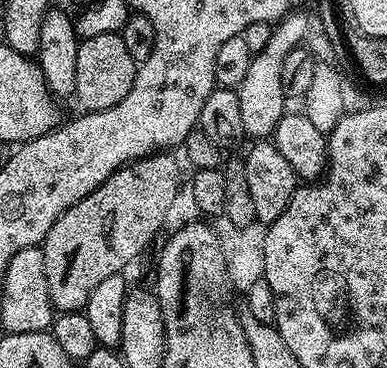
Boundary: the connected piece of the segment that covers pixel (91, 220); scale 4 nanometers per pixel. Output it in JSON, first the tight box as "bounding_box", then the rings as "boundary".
{"bounding_box":[40,151,181,312],"boundary":[[[168,151],[154,152],[142,160],[133,160],[125,164],[107,182],[103,182],[87,198],[75,202],[62,214],[55,226],[46,234],[40,245],[43,254],[43,271],[46,274],[47,293],[57,312],[80,312],[89,300],[91,290],[99,282],[111,278],[116,272],[124,273],[132,260],[137,260],[145,252],[145,247],[156,238],[177,200],[177,191],[181,188],[181,168],[177,160]]]}

